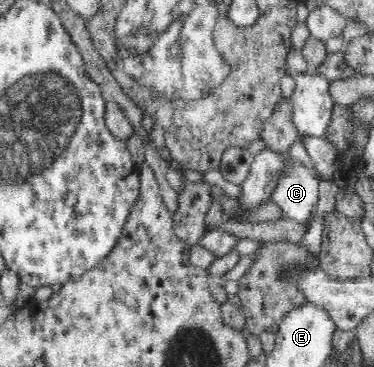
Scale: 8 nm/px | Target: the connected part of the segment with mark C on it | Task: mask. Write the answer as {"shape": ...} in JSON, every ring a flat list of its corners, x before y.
{"shape":[[288,150,278,154,281,157,280,177,269,201,278,205,285,217,309,223,319,199,316,173,293,161]]}

